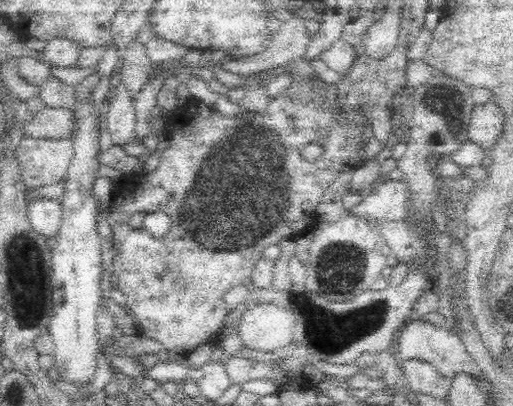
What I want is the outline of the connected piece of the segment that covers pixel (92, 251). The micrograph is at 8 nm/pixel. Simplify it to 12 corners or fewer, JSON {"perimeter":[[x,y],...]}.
{"perimeter":[[77,99],[52,253],[48,331],[60,377],[100,358],[104,300],[93,182],[102,109]]}

